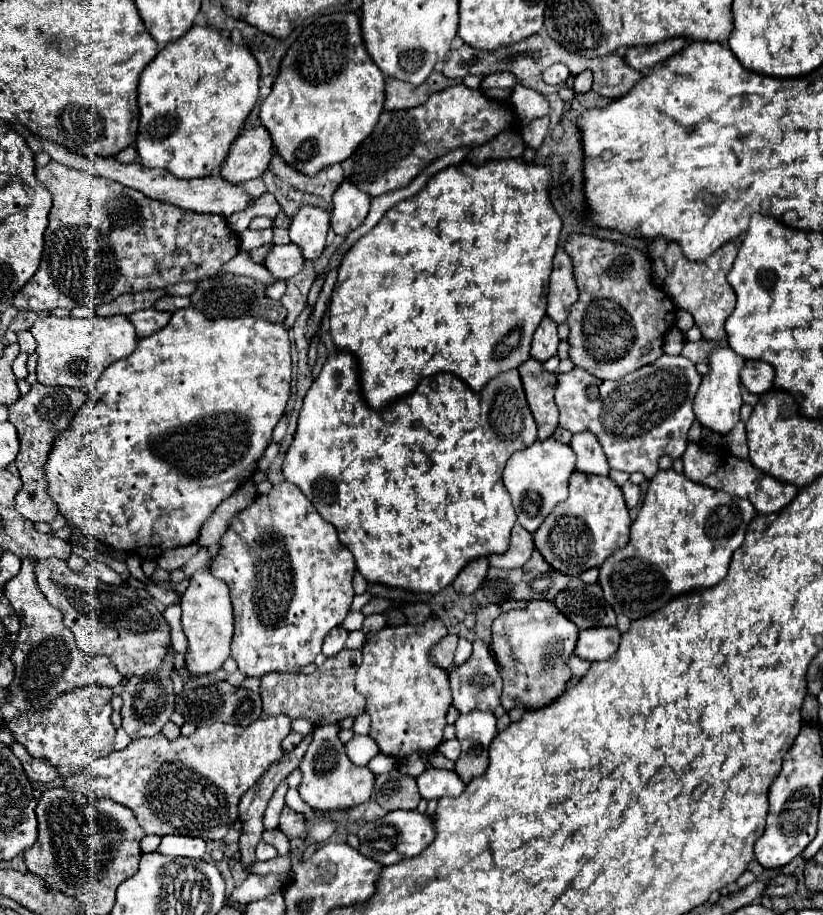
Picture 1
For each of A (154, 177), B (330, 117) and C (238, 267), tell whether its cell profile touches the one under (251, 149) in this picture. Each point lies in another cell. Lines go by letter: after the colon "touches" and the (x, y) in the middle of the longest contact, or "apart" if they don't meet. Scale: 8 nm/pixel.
A: touches (226, 180)
B: touches (269, 135)
C: apart

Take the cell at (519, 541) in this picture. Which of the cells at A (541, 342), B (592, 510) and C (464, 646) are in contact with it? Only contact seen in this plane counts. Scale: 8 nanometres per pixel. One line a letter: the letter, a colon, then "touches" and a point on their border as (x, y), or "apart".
A: apart
B: touches (533, 542)
C: apart

